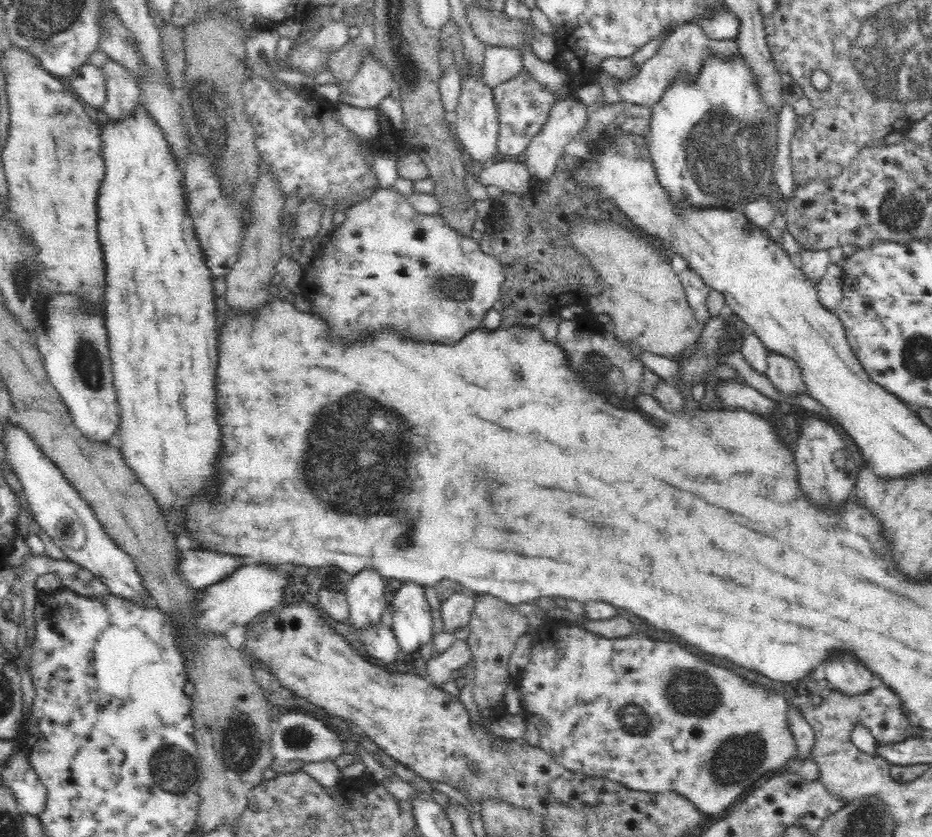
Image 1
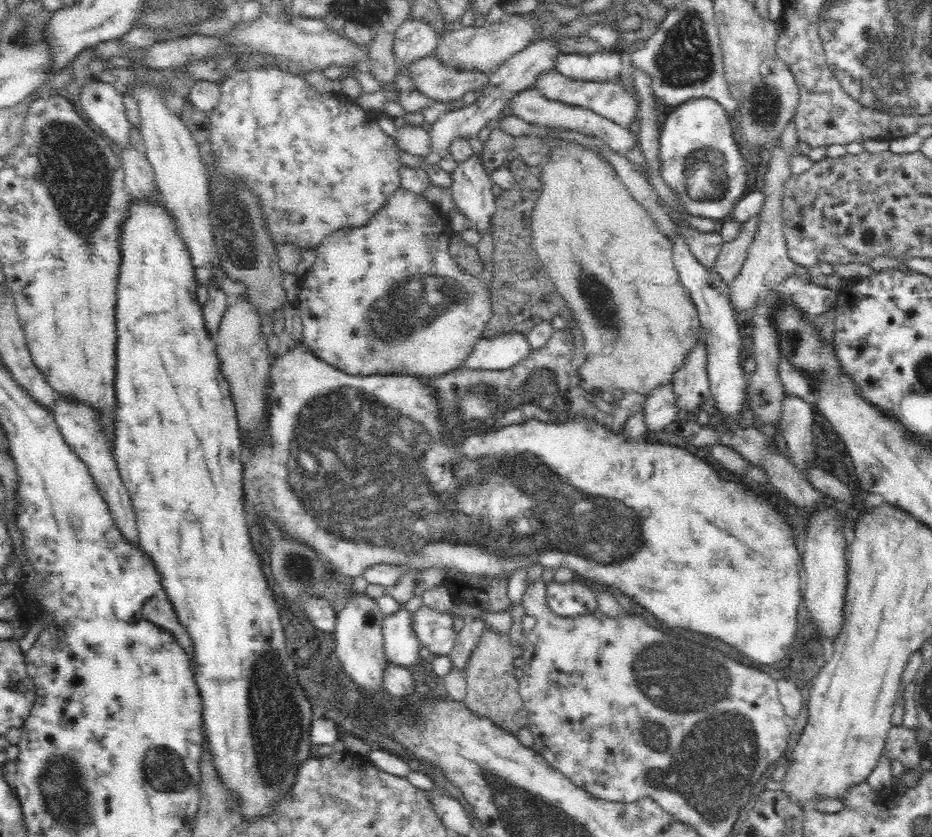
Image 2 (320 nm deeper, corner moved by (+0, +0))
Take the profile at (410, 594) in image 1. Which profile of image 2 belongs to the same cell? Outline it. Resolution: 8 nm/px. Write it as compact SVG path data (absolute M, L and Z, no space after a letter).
M405 606L400 610L384 617L383 620L383 637L385 654L392 663L412 667L412 664L420 657L418 652L422 646L417 632L415 631L414 612L410 613Z

